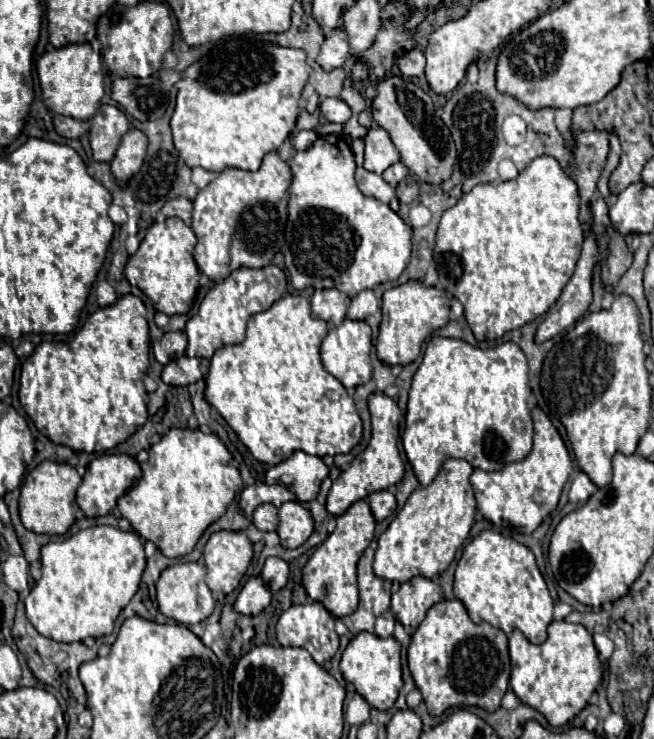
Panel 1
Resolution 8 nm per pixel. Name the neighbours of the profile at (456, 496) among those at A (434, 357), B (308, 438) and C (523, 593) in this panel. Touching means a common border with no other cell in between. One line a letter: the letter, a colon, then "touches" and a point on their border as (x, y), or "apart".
A: touches (442, 464)
B: apart
C: touches (460, 549)

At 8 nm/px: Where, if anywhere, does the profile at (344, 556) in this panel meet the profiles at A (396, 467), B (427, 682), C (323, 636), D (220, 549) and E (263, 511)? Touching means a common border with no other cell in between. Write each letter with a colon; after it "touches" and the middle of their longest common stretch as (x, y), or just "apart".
A: touches (349, 506)
B: apart
C: touches (324, 607)
D: apart
E: apart

